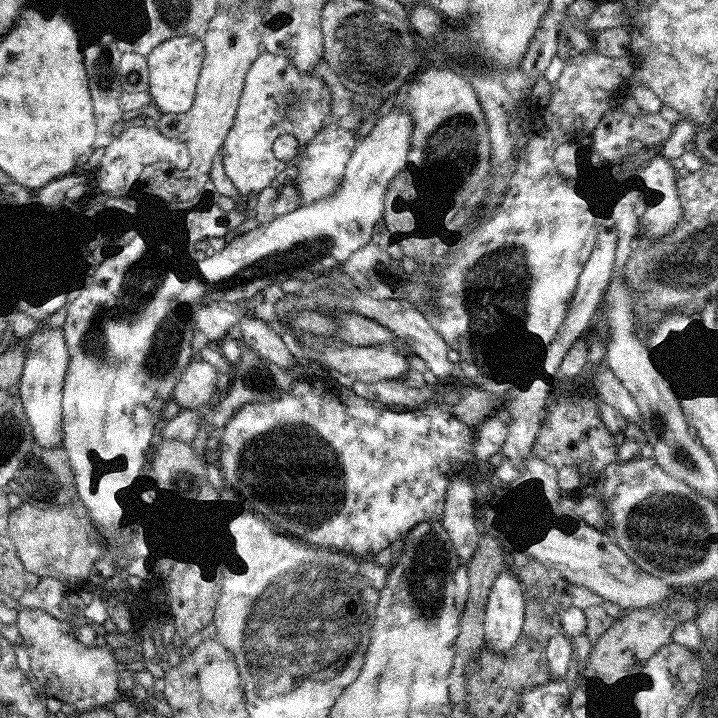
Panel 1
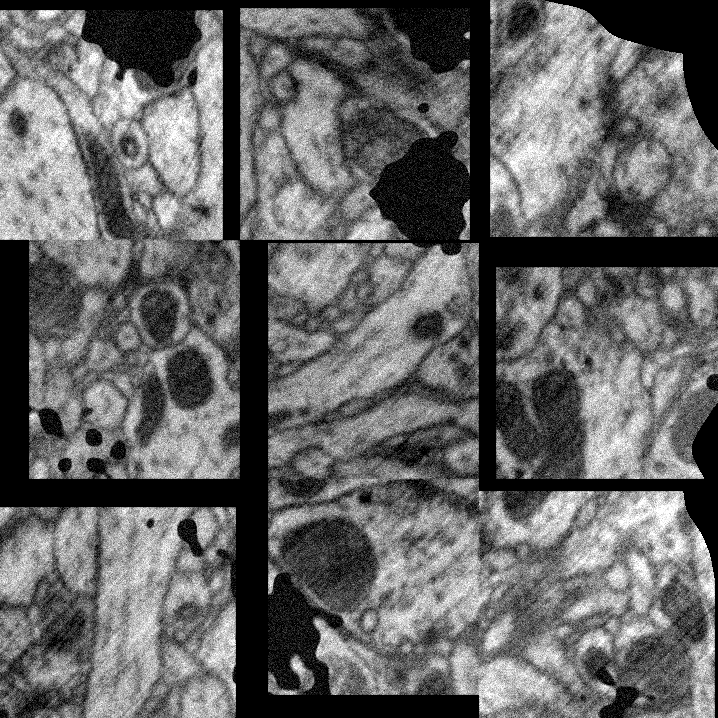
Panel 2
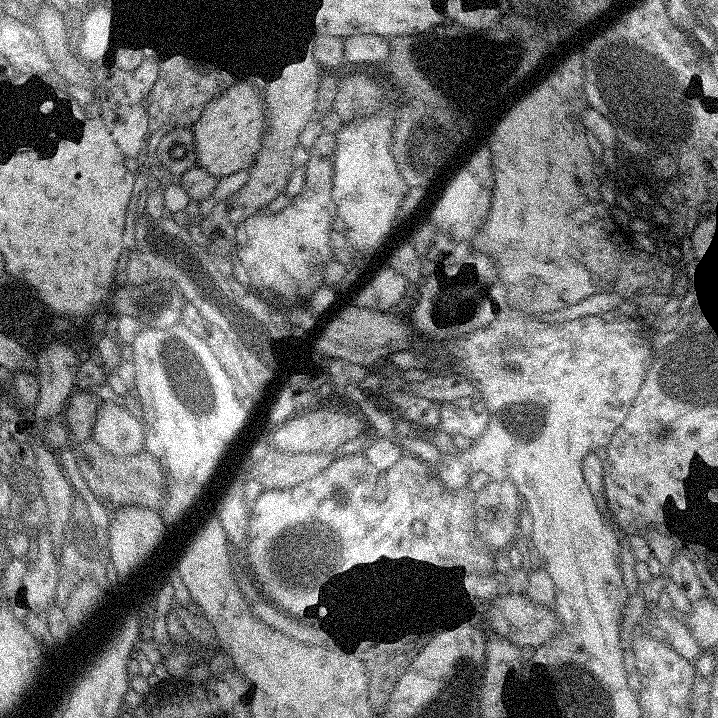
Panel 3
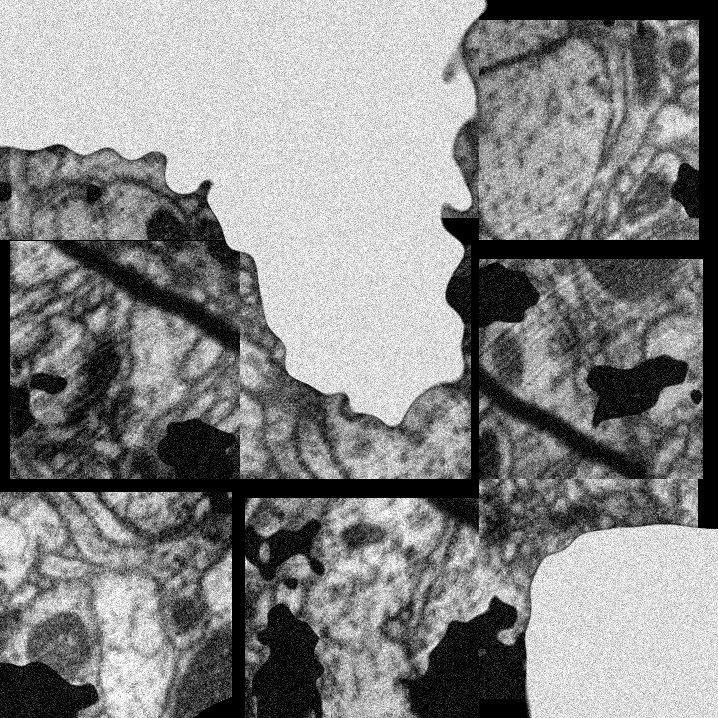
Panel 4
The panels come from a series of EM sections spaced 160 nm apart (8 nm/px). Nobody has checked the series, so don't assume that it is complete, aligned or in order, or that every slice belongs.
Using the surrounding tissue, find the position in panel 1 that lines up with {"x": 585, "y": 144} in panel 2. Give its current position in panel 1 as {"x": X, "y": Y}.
{"x": 545, "y": 52}

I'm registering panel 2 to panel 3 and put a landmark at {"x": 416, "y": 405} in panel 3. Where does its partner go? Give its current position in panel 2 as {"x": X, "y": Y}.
{"x": 466, "y": 458}

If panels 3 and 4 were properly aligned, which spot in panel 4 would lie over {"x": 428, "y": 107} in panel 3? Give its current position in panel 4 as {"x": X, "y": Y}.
{"x": 186, "y": 272}

